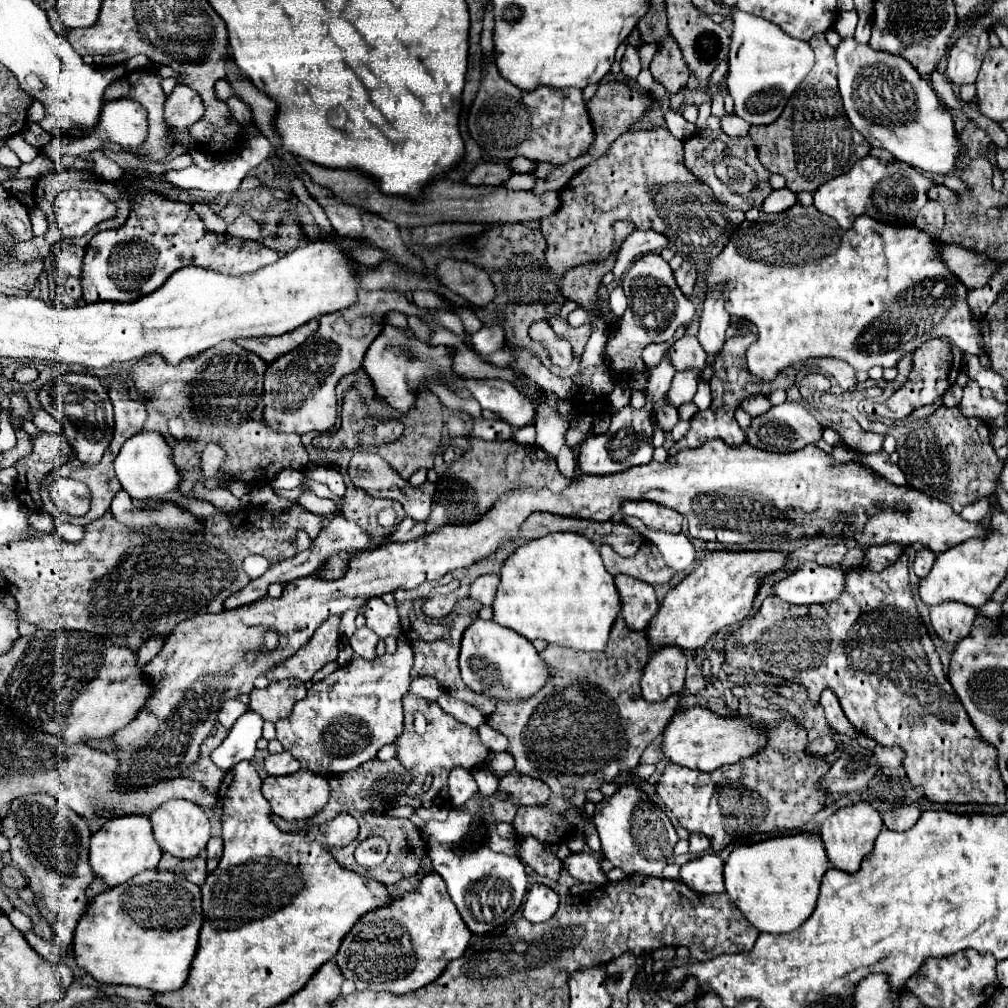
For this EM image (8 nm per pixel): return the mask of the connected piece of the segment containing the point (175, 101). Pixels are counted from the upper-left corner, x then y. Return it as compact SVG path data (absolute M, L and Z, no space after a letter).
M176 85L164 105L164 121L168 121L168 127L184 131L192 127L202 115L204 105L200 95L186 85Z

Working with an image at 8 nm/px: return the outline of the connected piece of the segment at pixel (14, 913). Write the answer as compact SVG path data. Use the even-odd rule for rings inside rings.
M12 909L10 913L8 913L8 919L10 919L10 923L16 927L16 929L20 929L20 931L26 931L26 929L32 929L32 923L30 923L30 917L28 915L24 915L24 913L20 913L18 909Z

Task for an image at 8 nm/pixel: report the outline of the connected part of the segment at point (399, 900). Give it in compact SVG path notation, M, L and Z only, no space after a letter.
M428 873L420 879L414 891L400 893L388 907L380 907L376 911L368 911L368 915L362 915L360 923L356 923L356 927L352 927L352 931L342 939L342 945L336 953L336 965L346 979L352 979L356 983L356 989L368 987L372 991L390 991L404 995L432 983L444 971L448 961L462 957L470 945L470 937L472 933L460 919L460 913L456 911L444 881L438 873Z

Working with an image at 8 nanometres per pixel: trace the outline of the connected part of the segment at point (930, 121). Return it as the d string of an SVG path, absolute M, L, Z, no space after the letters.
M856 9L840 13L834 23L834 29L844 37L836 49L836 63L838 89L850 123L872 147L890 151L894 159L924 173L936 173L940 177L950 175L956 169L958 157L966 151L966 145L958 137L948 109L938 95L934 95L928 79L922 79L904 57L856 43L852 39L856 23Z

